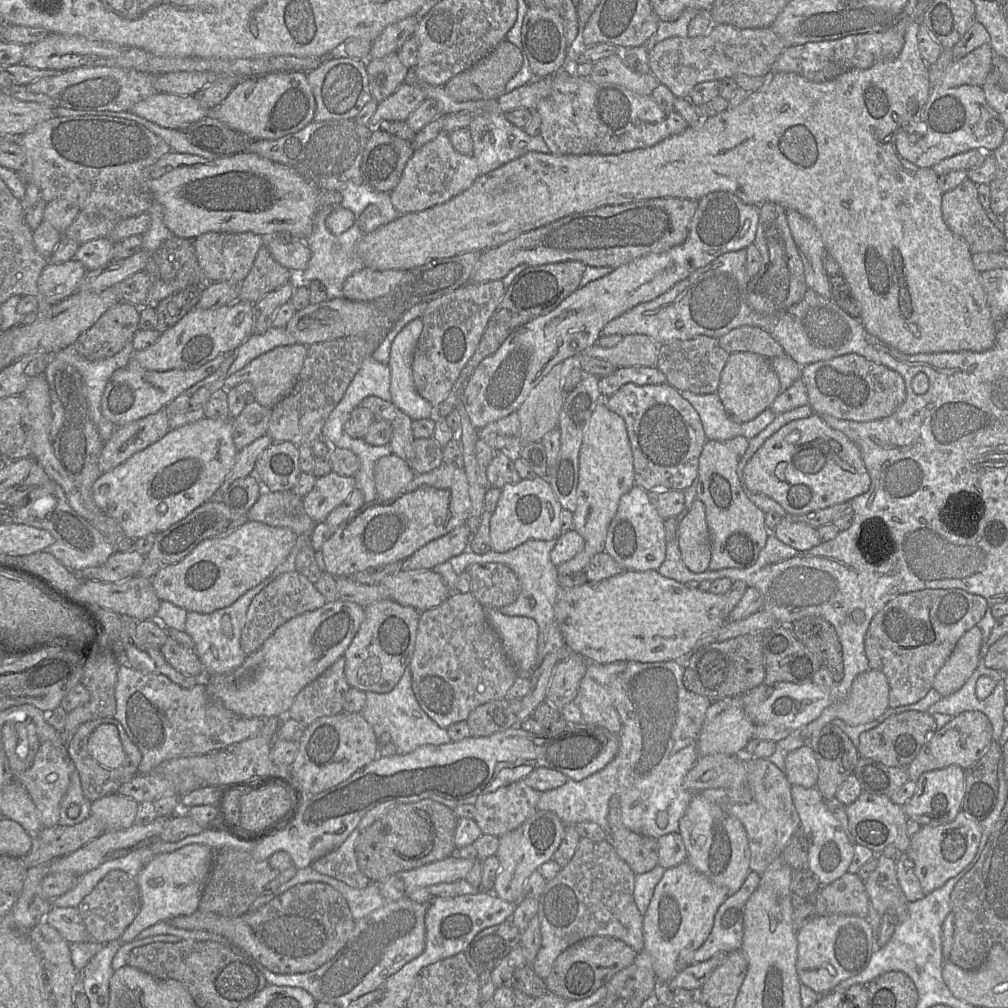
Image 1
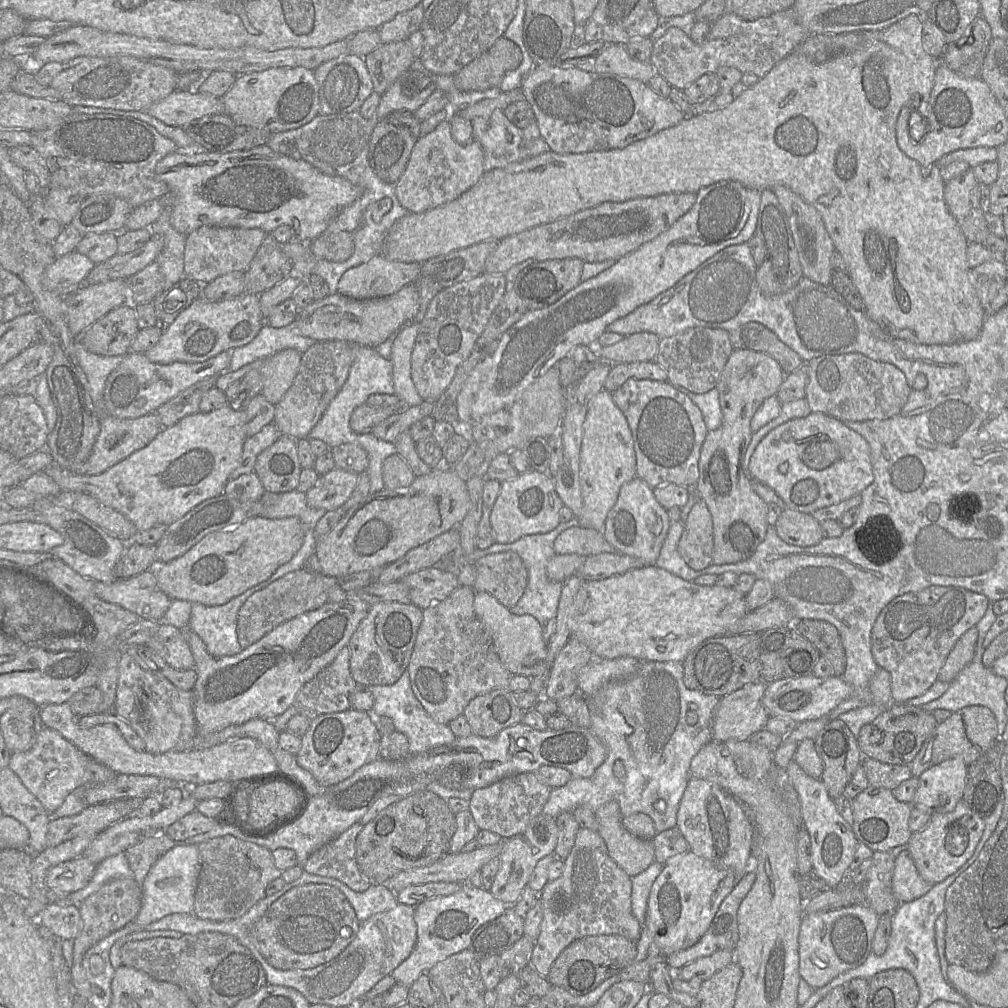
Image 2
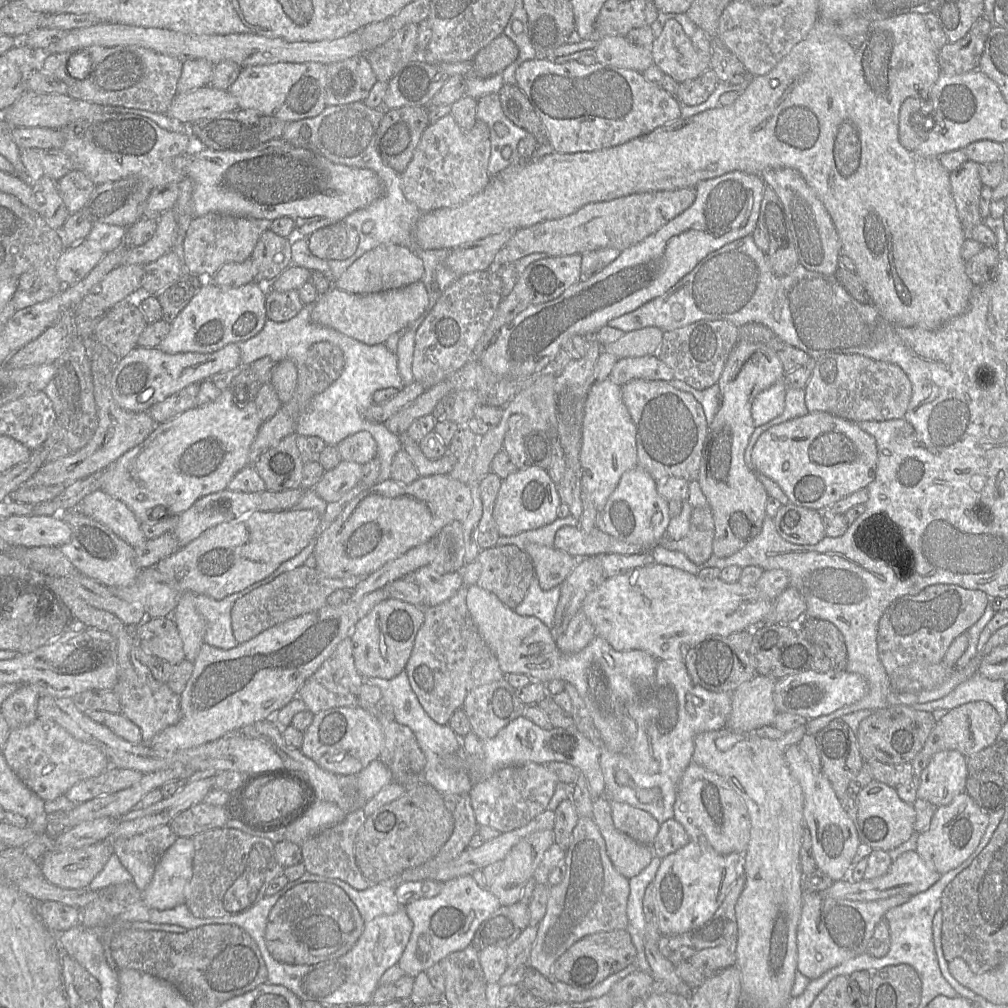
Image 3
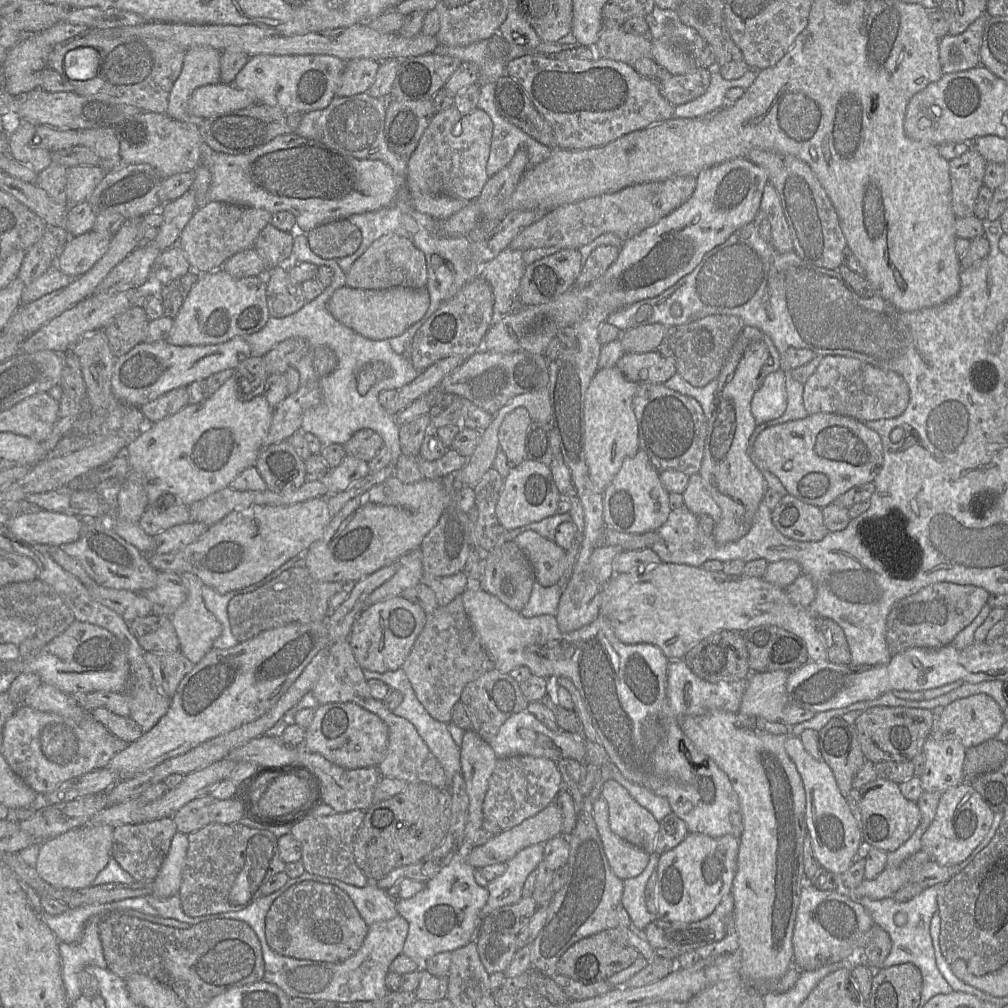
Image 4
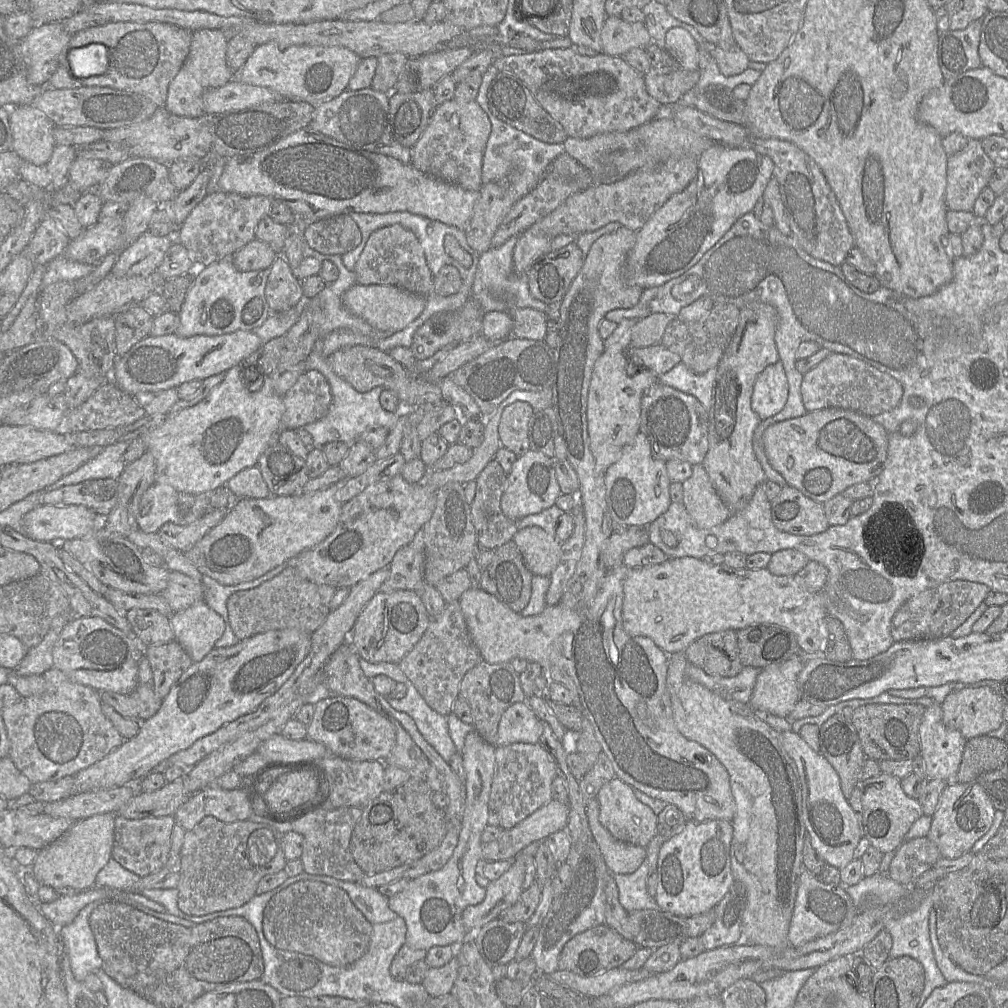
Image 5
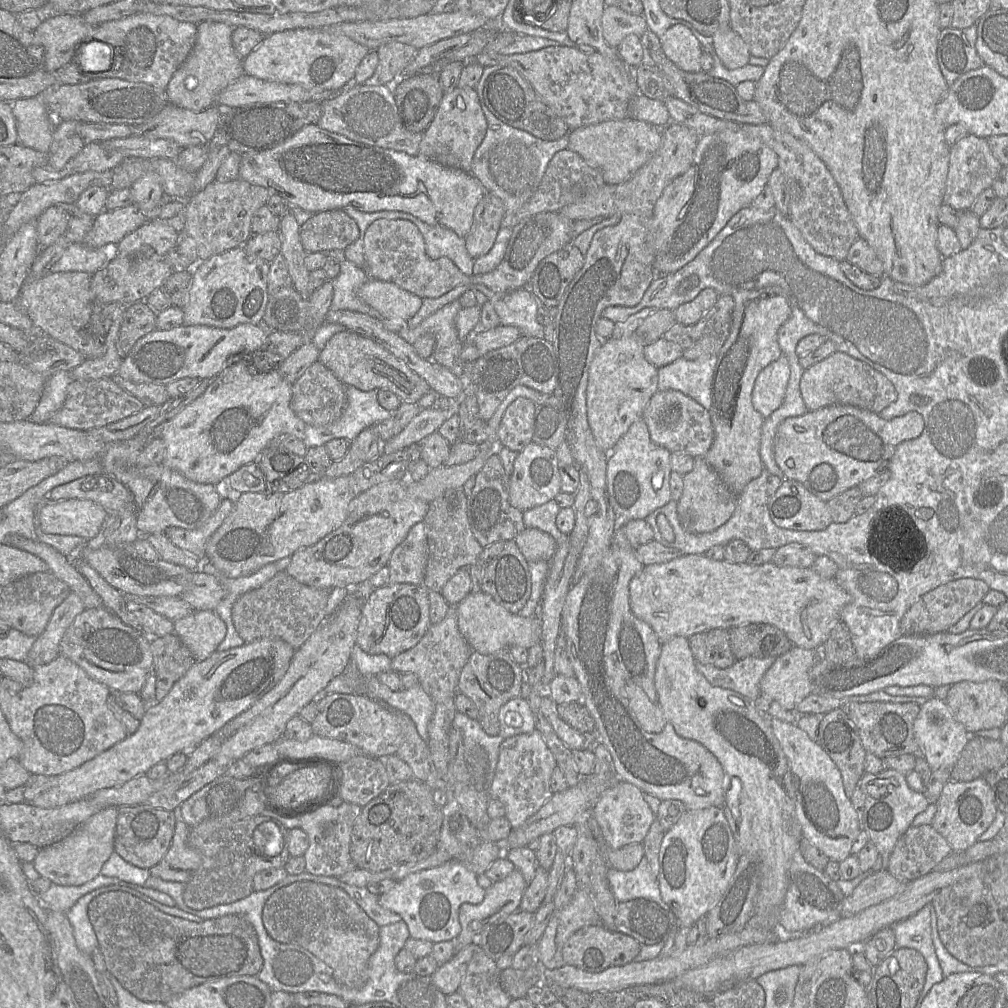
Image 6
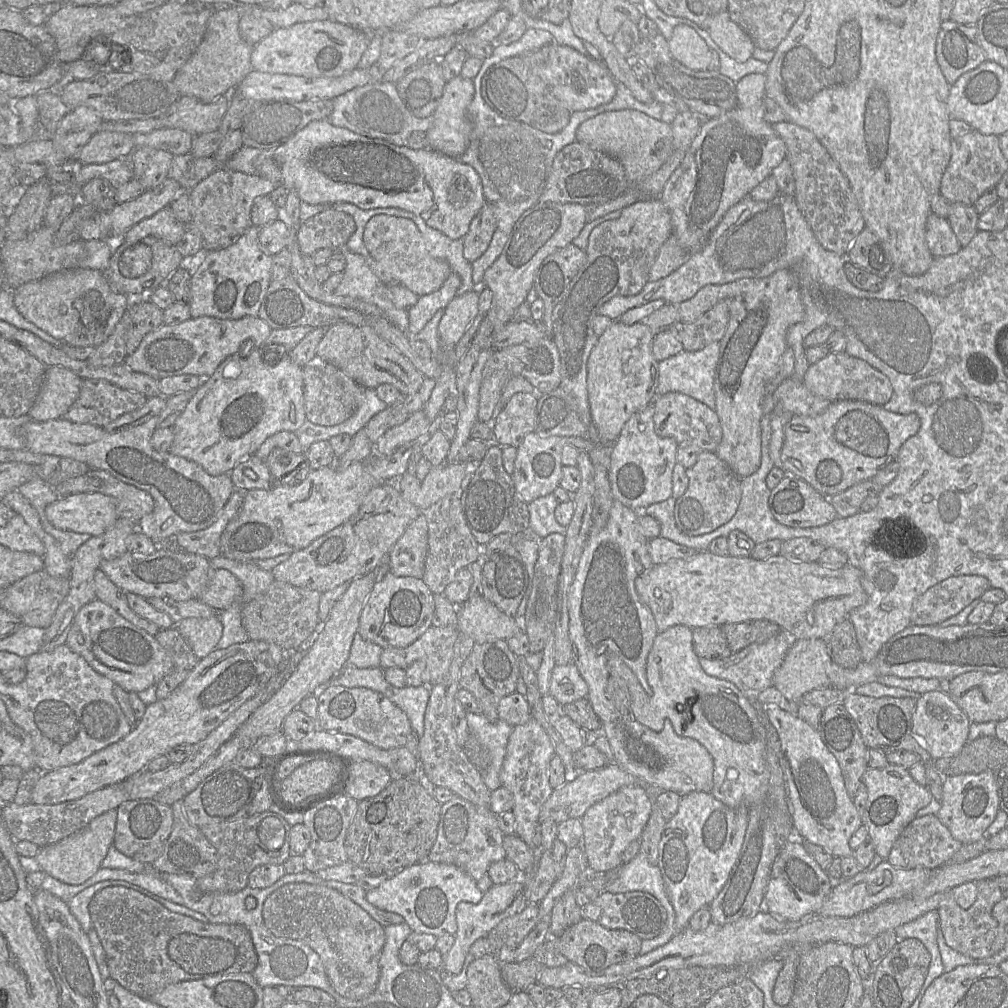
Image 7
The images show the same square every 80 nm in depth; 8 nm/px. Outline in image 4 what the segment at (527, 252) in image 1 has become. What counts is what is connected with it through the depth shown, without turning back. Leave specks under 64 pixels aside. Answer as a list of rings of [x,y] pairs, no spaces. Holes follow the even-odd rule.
[[[677,176],[562,205],[520,231],[508,247],[521,252],[546,247],[579,249],[604,233],[613,233],[625,242],[684,204],[694,193],[695,186],[695,176]]]

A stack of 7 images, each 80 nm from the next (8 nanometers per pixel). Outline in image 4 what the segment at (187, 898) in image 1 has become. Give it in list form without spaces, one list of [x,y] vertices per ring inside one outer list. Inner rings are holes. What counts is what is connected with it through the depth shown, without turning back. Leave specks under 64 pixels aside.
[[[177,831],[171,840],[170,849],[160,871],[153,880],[152,894],[156,898],[166,899],[179,894],[188,844],[188,836]]]

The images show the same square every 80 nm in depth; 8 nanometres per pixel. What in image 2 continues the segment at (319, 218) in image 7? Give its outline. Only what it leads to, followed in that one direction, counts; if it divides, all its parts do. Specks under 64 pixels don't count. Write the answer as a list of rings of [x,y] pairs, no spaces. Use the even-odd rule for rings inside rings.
[[[347,231],[321,234],[310,245],[311,252],[317,259],[333,262],[347,260],[354,252],[353,235]]]

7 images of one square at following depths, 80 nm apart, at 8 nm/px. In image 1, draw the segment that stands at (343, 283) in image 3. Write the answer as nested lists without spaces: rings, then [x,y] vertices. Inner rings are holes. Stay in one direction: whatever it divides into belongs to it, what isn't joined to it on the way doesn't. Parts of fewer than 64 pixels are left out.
[[[364,267],[351,274],[343,284],[343,297],[352,301],[372,302],[391,292],[407,270],[374,270]]]

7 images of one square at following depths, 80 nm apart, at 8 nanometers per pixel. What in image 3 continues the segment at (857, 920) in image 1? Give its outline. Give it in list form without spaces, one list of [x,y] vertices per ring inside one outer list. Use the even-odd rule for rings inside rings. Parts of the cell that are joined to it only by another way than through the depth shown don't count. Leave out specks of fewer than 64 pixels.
[[[803,892],[797,928],[797,971],[812,980],[843,962],[866,953],[875,926],[884,918],[885,913],[911,897],[908,894],[898,894],[876,901],[852,901]]]

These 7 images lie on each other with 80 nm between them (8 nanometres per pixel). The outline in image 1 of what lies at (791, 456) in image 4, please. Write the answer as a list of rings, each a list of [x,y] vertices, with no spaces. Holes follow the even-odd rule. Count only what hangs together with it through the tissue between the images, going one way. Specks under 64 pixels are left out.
[[[813,413],[807,418],[785,424],[767,438],[744,467],[742,483],[750,491],[776,501],[787,515],[800,515],[850,502],[869,490],[871,479],[857,445],[842,432],[828,426],[819,414]],[[781,462],[786,464],[784,480],[780,480],[775,473],[776,466]]]

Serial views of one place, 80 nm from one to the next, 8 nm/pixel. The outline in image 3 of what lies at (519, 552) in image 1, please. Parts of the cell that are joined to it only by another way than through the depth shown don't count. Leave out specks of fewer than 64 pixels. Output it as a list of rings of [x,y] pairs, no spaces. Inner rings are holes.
[[[569,515],[565,518],[557,518],[551,524],[543,527],[521,532],[515,536],[500,536],[496,546],[516,545],[525,551],[529,543],[536,543],[546,547],[554,547],[554,538],[558,529],[564,526],[578,526],[579,520]],[[535,575],[525,598],[514,611],[521,616],[535,616],[551,629],[560,594],[560,585],[550,590],[541,589]]]

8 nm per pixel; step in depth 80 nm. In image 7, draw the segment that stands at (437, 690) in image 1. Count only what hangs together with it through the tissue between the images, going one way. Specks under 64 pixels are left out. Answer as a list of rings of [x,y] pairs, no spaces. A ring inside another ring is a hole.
[[[457,625],[446,627],[430,626],[423,635],[405,648],[383,649],[380,656],[380,667],[382,669],[393,667],[407,669],[413,662],[421,660],[426,663],[428,668],[428,687],[439,684],[449,672],[453,659],[454,644],[459,633]]]

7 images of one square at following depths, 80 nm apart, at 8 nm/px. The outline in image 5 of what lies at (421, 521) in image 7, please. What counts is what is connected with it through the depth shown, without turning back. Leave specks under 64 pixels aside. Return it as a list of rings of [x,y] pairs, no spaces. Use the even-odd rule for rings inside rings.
[[[420,529],[413,541],[397,551],[389,565],[390,575],[380,586],[384,593],[396,590],[419,590],[424,582],[424,530]]]

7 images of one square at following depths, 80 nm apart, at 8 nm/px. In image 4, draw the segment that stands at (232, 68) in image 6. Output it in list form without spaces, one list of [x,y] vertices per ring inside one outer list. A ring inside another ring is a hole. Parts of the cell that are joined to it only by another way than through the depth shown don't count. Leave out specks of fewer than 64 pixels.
[[[195,47],[185,51],[181,72],[174,82],[168,101],[167,115],[176,120],[189,120],[188,100],[193,91],[201,86],[220,83],[221,52],[210,47]]]

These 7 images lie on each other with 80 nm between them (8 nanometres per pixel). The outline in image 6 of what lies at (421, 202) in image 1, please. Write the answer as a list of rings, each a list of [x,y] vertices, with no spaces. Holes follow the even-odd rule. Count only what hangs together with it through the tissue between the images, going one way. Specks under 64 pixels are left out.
[[[456,87],[444,93],[434,119],[423,132],[419,154],[443,166],[471,171],[475,151],[487,131],[487,120],[481,109],[475,88]]]

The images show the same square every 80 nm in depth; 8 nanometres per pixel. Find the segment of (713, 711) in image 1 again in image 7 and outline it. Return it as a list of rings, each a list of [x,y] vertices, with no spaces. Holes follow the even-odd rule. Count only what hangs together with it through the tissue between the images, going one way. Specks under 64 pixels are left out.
[[[799,639],[788,650],[783,662],[776,669],[773,684],[790,702],[800,702],[802,697],[815,689],[830,687],[827,668],[831,665],[827,639]]]

